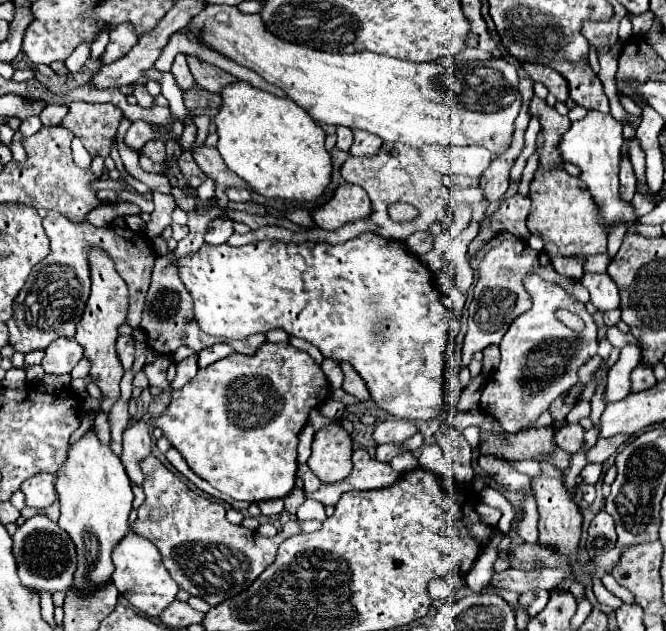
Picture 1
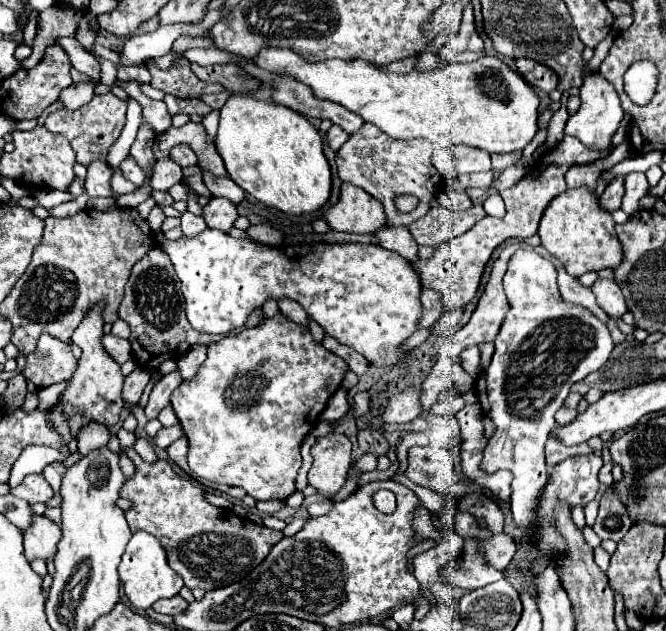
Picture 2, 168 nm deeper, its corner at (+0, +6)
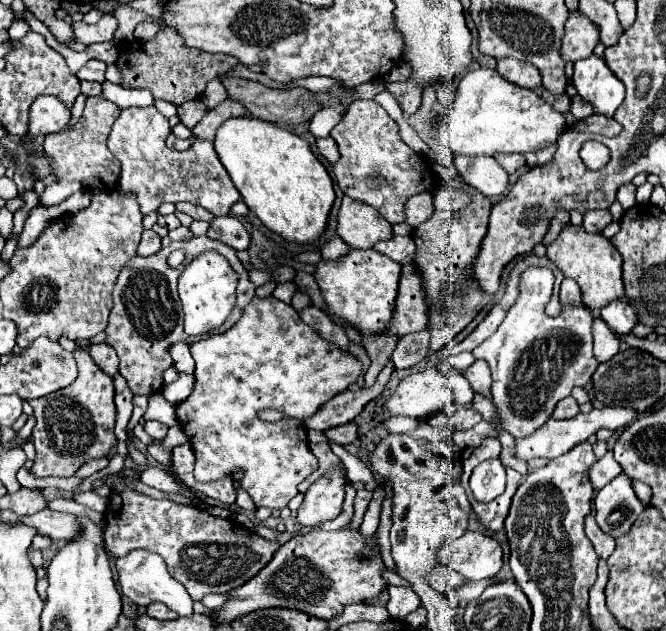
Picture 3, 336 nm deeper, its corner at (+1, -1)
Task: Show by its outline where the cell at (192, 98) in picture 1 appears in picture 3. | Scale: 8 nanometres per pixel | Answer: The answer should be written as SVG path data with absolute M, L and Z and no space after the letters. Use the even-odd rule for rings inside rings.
M166 27L155 34L153 40L141 42L139 52L125 52L125 58L117 58L115 66L121 72L121 86L125 88L147 88L155 98L181 106L183 102L201 98L209 80L221 76L237 64L237 58L225 54L207 54L185 46L174 28Z

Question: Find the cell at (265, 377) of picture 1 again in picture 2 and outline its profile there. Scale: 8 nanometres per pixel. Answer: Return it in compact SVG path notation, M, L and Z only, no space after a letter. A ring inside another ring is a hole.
M280 313L264 319L254 329L244 329L238 335L208 345L208 357L198 373L172 393L174 413L190 443L190 469L202 479L240 487L256 501L288 499L296 491L294 479L302 465L300 445L312 427L316 427L328 399L340 389L346 371L348 365L342 357L314 343L306 329L284 319Z

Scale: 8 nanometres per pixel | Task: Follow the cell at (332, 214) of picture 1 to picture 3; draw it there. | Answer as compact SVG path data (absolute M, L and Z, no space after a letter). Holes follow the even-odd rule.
M343 196L337 234L351 248L373 248L377 242L389 240L393 236L393 228L369 204Z

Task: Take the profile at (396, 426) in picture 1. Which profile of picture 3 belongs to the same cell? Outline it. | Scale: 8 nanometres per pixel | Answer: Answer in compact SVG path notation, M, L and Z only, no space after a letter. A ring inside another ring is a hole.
M425 368L423 372L415 372L405 376L399 386L395 388L391 400L387 402L387 408L391 414L401 414L401 416L413 416L413 418L425 418L429 414L435 414L437 410L441 410L447 402L453 400L453 394L447 386L447 378L443 372L439 372L437 368Z

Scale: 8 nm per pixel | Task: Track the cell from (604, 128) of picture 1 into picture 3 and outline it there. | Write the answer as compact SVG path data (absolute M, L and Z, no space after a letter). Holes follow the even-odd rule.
M597 54L575 62L573 86L583 96L583 100L589 100L589 104L593 104L595 114L605 114L609 118L625 96L623 82L611 72L603 56Z

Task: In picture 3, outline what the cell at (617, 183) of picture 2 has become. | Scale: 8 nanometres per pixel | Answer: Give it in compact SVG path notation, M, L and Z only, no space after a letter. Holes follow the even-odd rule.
M593 210L593 212L585 212L583 216L583 228L593 234L601 232L609 222L611 222L609 210Z

